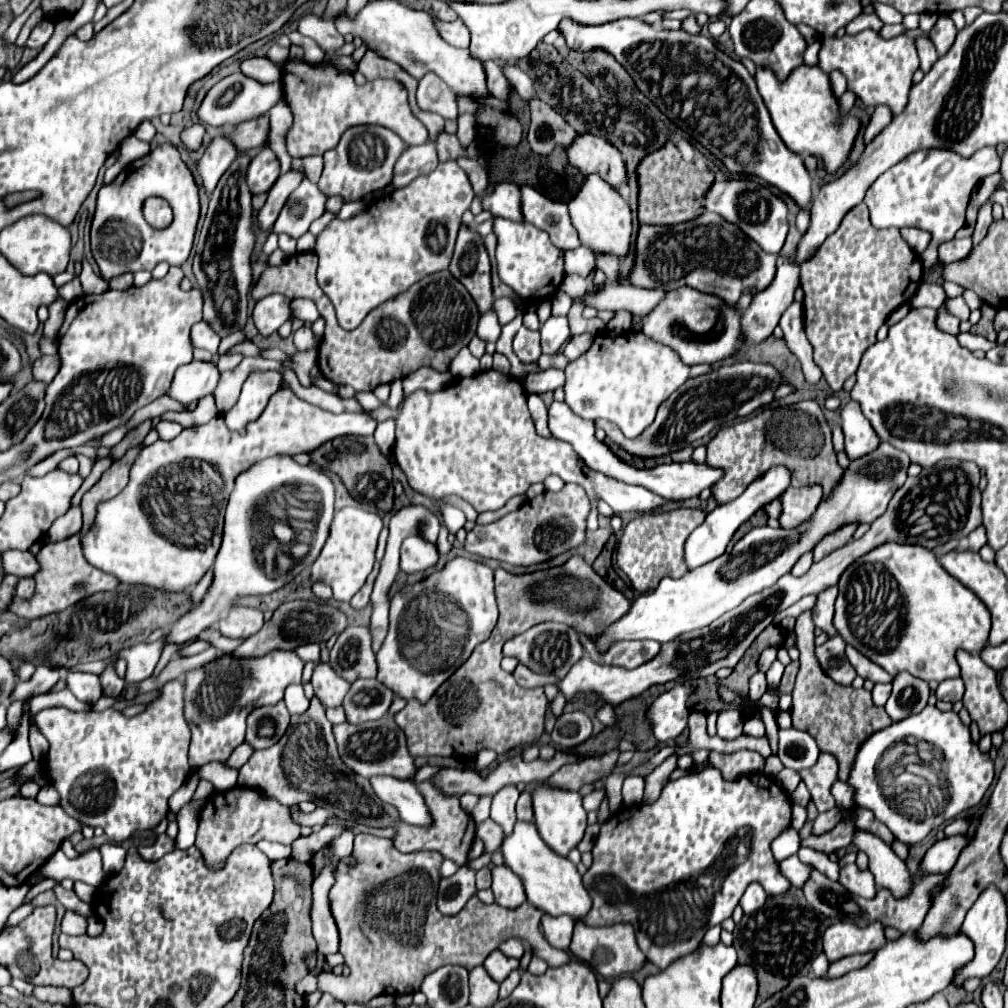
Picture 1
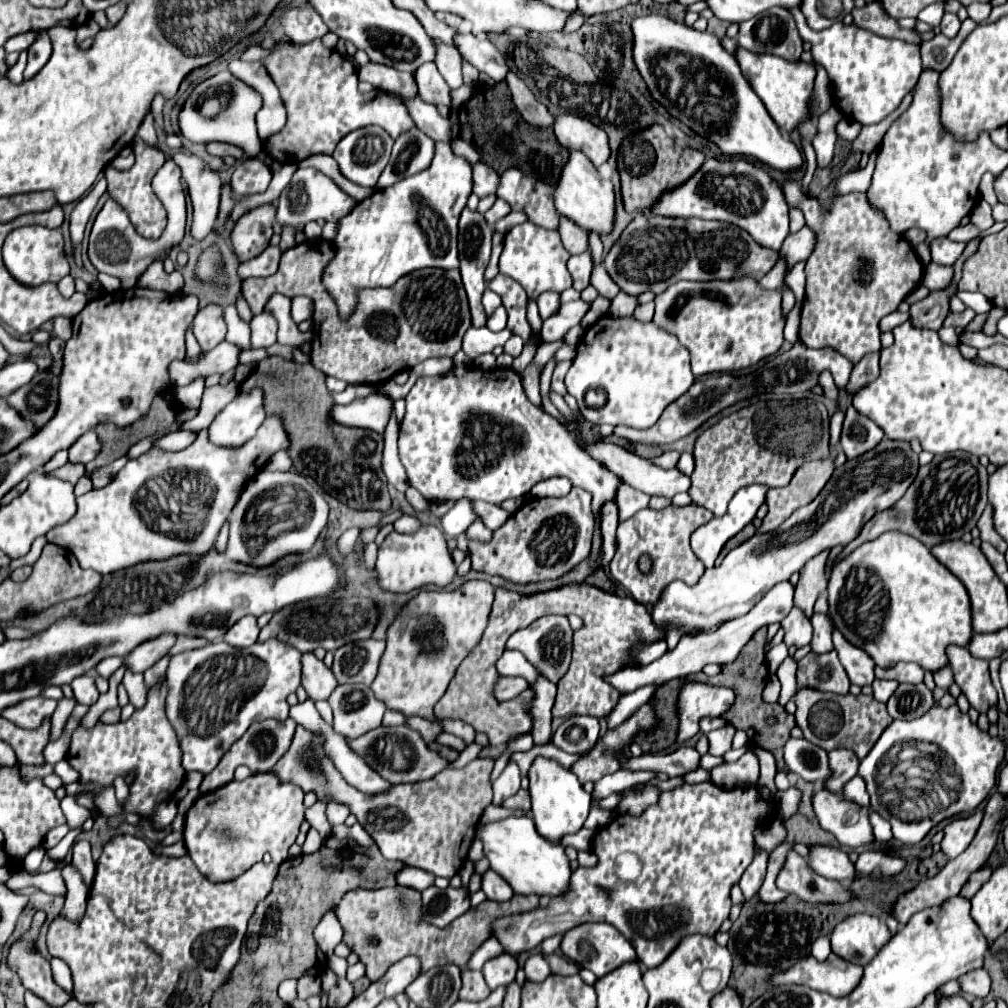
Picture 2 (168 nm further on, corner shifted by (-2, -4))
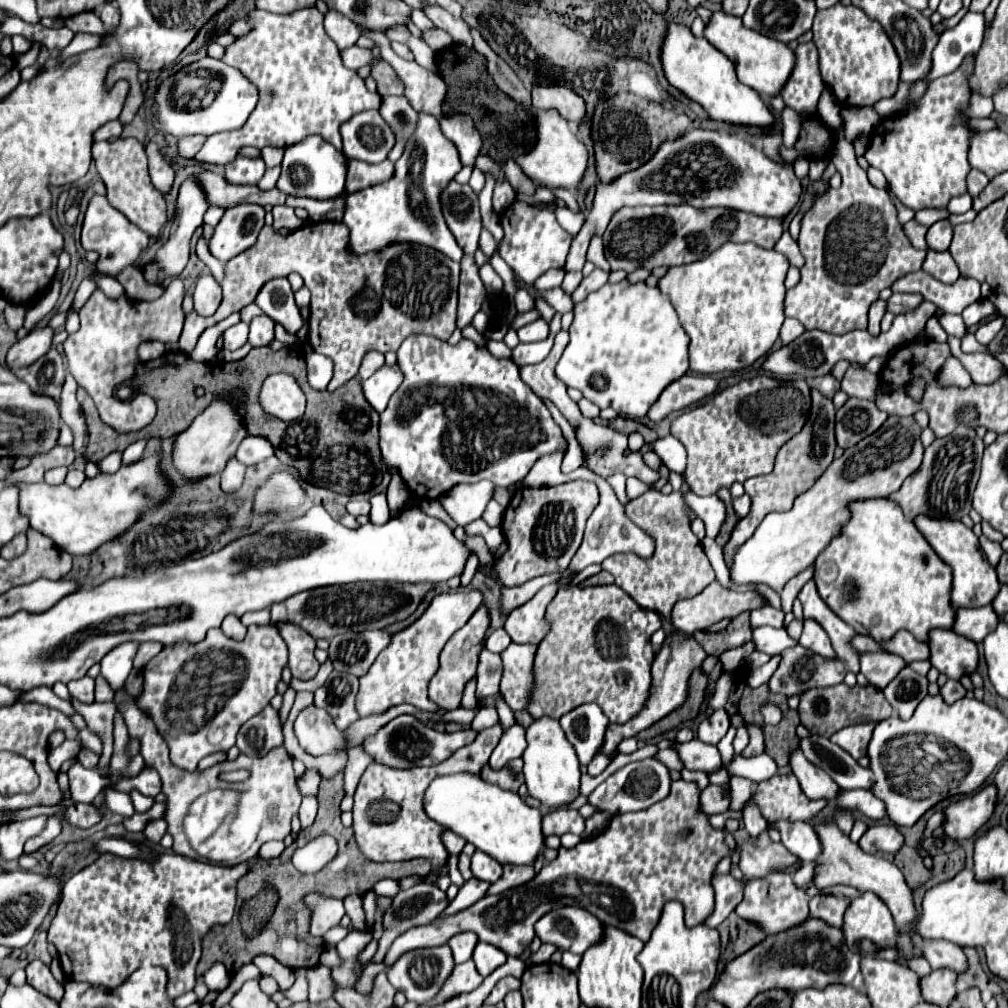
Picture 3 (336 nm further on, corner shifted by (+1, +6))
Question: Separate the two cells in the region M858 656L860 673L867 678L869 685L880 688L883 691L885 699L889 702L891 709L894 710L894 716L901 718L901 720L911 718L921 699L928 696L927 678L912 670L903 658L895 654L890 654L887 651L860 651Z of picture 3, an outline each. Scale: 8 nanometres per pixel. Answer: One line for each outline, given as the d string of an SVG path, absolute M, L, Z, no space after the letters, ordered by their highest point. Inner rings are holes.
M860 651L858 653L860 662L860 673L868 680L868 684L880 688L881 691L897 677L897 674L908 666L907 663L895 654L887 651L870 652Z
M905 666L883 693L894 710L894 716L907 720L915 713L921 699L928 696L928 681L925 676Z

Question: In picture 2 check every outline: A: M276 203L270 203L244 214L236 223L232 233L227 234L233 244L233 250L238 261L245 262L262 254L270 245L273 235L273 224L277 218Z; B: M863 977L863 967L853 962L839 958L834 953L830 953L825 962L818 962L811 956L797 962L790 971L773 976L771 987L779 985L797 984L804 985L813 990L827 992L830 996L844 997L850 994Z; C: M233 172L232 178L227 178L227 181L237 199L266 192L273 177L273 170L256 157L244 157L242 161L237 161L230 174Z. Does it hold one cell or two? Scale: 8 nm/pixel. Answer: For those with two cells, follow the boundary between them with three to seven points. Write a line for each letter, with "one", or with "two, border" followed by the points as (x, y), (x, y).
A: one
B: one
C: one

